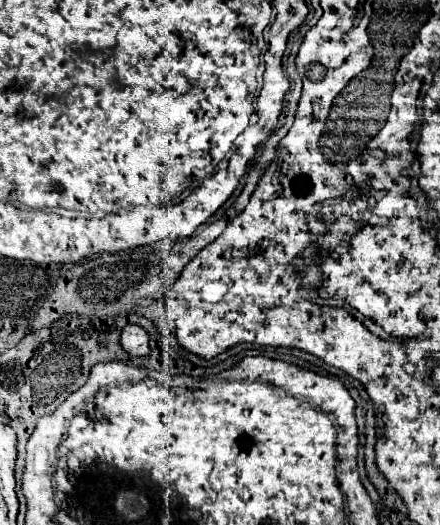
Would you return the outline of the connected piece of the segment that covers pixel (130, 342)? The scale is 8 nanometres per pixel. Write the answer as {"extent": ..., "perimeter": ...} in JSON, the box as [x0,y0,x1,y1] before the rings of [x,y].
{"extent":[121,324,149,356],"perimeter":[[[127,324],[121,332],[121,346],[133,356],[147,356],[149,354],[147,330],[137,324]]]}

